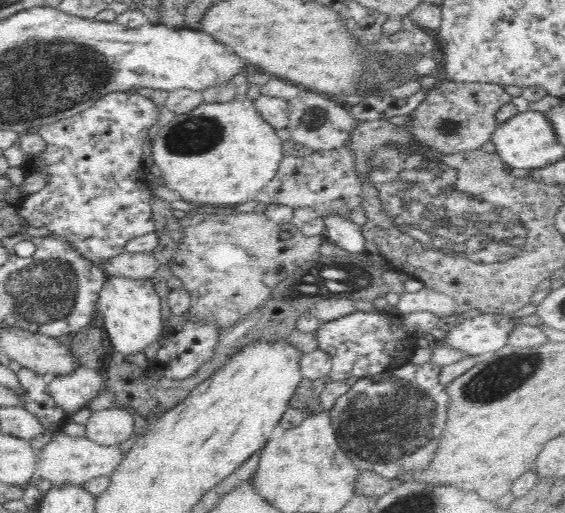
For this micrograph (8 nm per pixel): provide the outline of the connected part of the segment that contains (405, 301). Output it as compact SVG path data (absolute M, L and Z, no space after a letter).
M427 287L416 292L403 292L393 313L398 317L415 312L431 312L440 316L456 314L456 300Z

